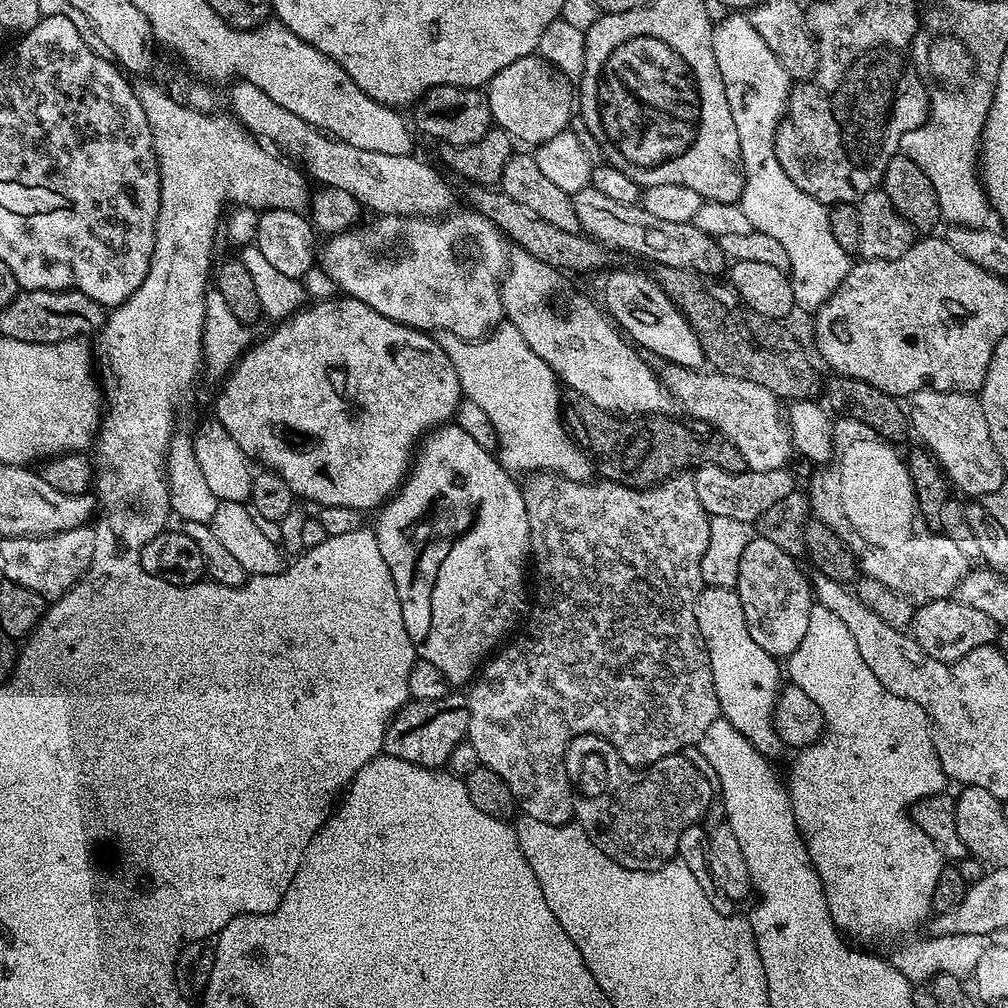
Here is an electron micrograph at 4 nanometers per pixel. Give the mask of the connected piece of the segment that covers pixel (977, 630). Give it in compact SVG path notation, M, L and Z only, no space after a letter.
M949 598L919 605L912 613L910 635L918 646L922 646L922 650L926 650L926 654L930 654L930 658L953 664L958 658L966 658L970 650L992 644L998 636L998 625L982 614L982 610L974 610L974 606L966 606L961 600Z

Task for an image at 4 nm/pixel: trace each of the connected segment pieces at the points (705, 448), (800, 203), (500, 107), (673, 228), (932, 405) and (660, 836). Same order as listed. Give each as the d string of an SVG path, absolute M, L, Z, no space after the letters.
M569 391L562 400L562 423L573 441L594 461L594 468L605 480L622 482L631 488L652 488L685 470L709 464L727 472L743 472L746 465L738 446L715 430L695 432L691 423L670 420L666 414L637 422L602 410L582 394Z
M730 12L722 22L713 25L711 45L714 48L714 58L719 72L722 74L730 112L736 112L734 126L738 126L740 161L744 164L744 189L738 201L739 206L746 214L746 218L750 218L750 226L753 230L770 234L770 238L775 238L782 244L782 250L786 250L787 271L790 273L797 305L801 309L803 307L809 310L820 308L846 278L850 267L850 253L842 250L834 234L830 234L830 218L826 205L810 198L806 190L798 190L798 186L794 186L794 182L786 178L786 170L778 166L778 154L774 154L774 134L787 108L792 81L782 69L782 64L771 53L770 46L759 37L758 32L754 30L743 13Z
M538 54L510 62L510 66L506 66L506 70L498 70L486 86L495 127L507 132L513 141L520 143L521 140L529 146L554 138L554 134L569 127L568 119L574 116L574 88L568 84L571 84L569 77Z
M591 186L571 193L571 197L580 232L609 249L621 248L632 256L653 260L653 265L670 266L705 278L719 277L719 272L721 275L725 271L726 257L719 243L690 222L665 222L662 218L654 218L654 214L645 211L639 203L619 204Z
M923 388L914 394L916 409L911 409L910 424L921 436L923 447L935 456L945 476L968 495L983 498L1006 483L1006 466L994 450L986 414L982 414L979 399L971 392L939 392Z
M585 734L576 736L564 755L568 780L572 784L572 810L575 823L579 824L590 842L598 846L614 862L630 870L650 872L661 868L676 856L678 838L682 830L700 824L714 801L714 784L705 773L699 772L688 761L687 755L667 756L643 768L632 768L620 757L618 750L602 736Z

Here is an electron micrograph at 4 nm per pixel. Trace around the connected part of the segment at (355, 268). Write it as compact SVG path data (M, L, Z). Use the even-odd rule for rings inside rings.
M471 210L453 211L451 214L445 214L435 220L427 216L382 216L377 215L373 224L367 222L359 226L347 228L345 232L338 232L327 237L328 240L322 244L322 271L333 281L335 287L343 293L345 297L366 302L366 306L373 308L378 314L390 318L399 324L405 324L411 328L416 328L419 332L429 334L449 332L454 334L460 340L481 340L487 336L493 328L497 327L505 319L502 298L500 297L500 281L503 280L505 272L508 270L509 245L505 237L486 219L482 214Z

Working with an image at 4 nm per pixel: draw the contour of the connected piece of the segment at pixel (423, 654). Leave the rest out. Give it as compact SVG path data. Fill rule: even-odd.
M449 422L433 428L419 441L404 483L375 513L378 550L382 550L382 558L386 558L392 575L408 643L414 646L419 659L438 666L452 686L467 685L477 675L485 657L521 619L524 567L529 567L532 547L530 518L526 518L524 494L516 480L489 449L478 446L466 430Z

